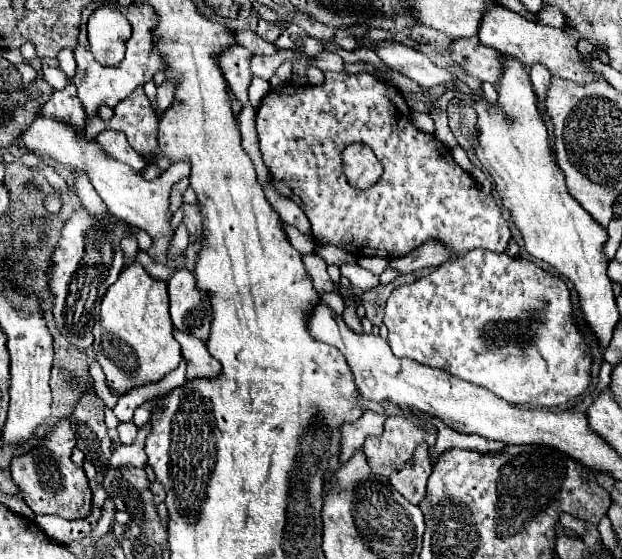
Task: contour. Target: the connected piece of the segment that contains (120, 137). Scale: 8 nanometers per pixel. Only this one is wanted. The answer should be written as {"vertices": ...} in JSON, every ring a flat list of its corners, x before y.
{"vertices":[[102,131,96,141,118,161,124,161,128,163,134,171,142,171,146,167,144,163,144,157,138,155,134,149,130,149,128,141,126,141,126,135,120,133,120,131]]}

